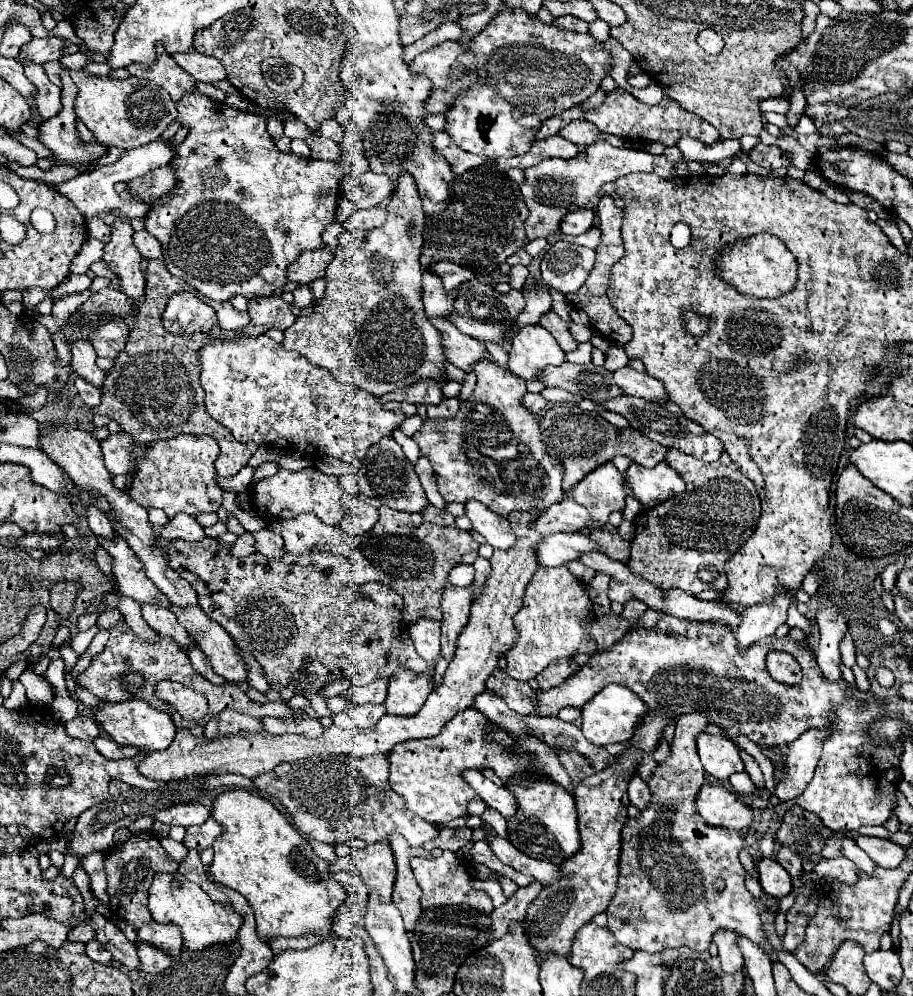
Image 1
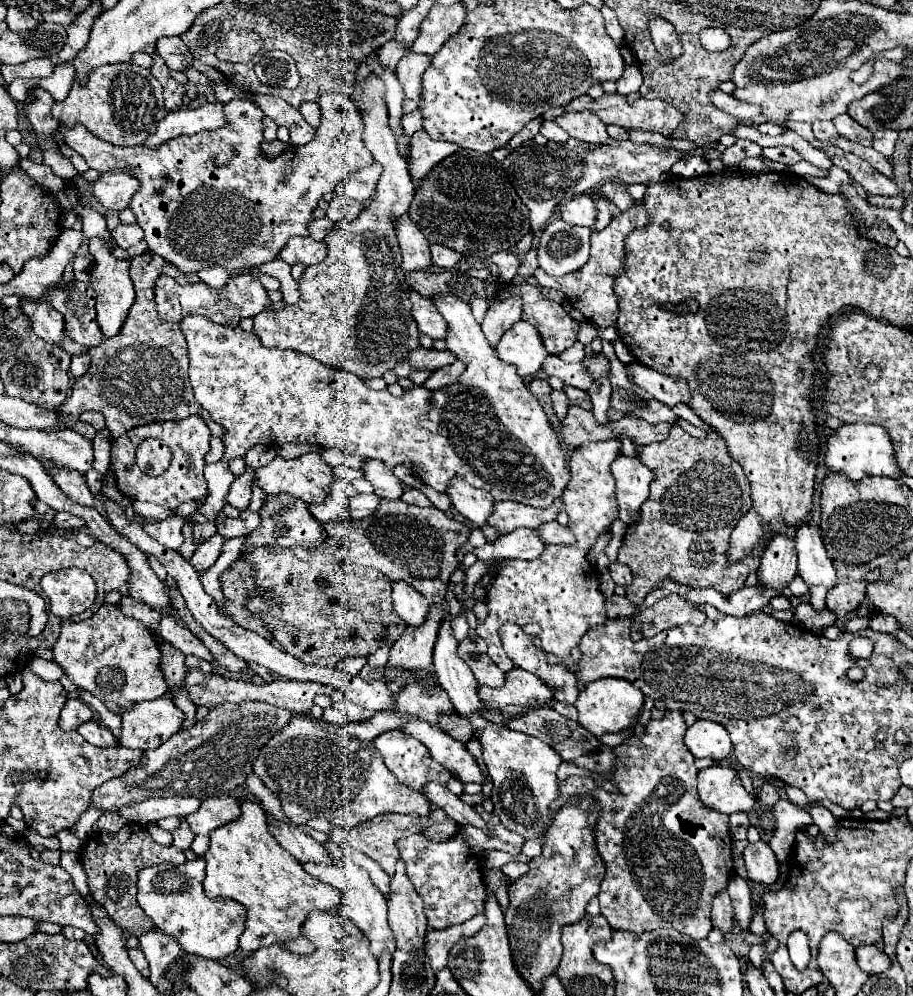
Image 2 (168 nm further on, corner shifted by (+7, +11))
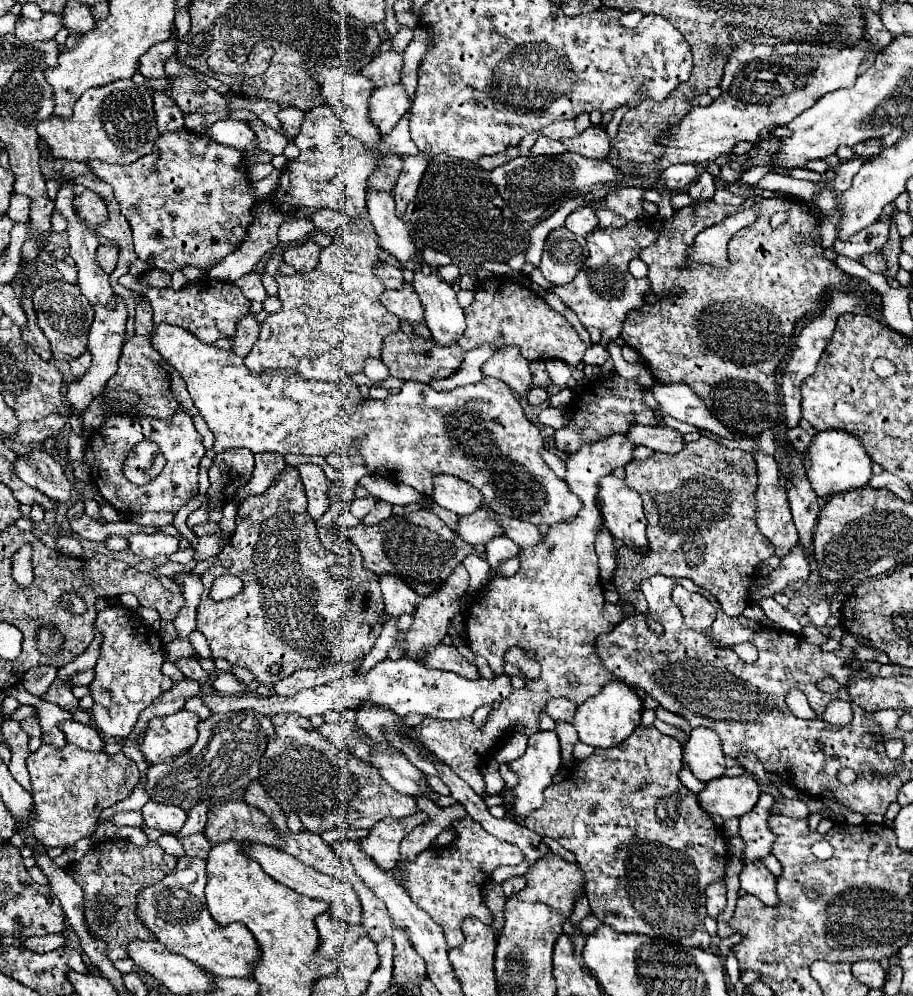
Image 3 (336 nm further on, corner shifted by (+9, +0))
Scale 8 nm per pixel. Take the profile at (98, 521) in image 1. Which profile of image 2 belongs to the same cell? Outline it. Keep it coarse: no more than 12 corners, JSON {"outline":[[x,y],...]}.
{"outline":[[53,471],[51,477],[75,503],[93,507],[93,493],[81,473]]}

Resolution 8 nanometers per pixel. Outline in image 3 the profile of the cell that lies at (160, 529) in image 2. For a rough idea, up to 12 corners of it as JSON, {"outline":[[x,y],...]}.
{"outline":[[163,532],[133,534],[129,550],[141,558],[177,552],[179,538]]}

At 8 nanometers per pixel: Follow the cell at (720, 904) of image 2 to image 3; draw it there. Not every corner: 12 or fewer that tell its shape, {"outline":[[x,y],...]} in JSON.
{"outline":[[725,882],[707,886],[707,914],[717,918],[725,908]]}

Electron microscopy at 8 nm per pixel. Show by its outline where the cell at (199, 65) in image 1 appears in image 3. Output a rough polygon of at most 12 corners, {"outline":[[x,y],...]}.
{"outline":[[177,30],[139,58],[139,74],[165,78],[165,60],[175,52]]}

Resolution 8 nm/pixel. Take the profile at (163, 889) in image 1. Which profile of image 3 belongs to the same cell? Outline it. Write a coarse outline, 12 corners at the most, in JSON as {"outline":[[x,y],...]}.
{"outline":[[183,856],[139,892],[161,944],[223,978],[251,978],[259,944],[207,912],[205,860]]}

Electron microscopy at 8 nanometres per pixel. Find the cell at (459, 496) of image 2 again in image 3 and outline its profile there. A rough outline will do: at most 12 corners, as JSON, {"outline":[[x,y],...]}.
{"outline":[[435,474],[433,500],[457,516],[475,512],[483,496],[451,474]]}

